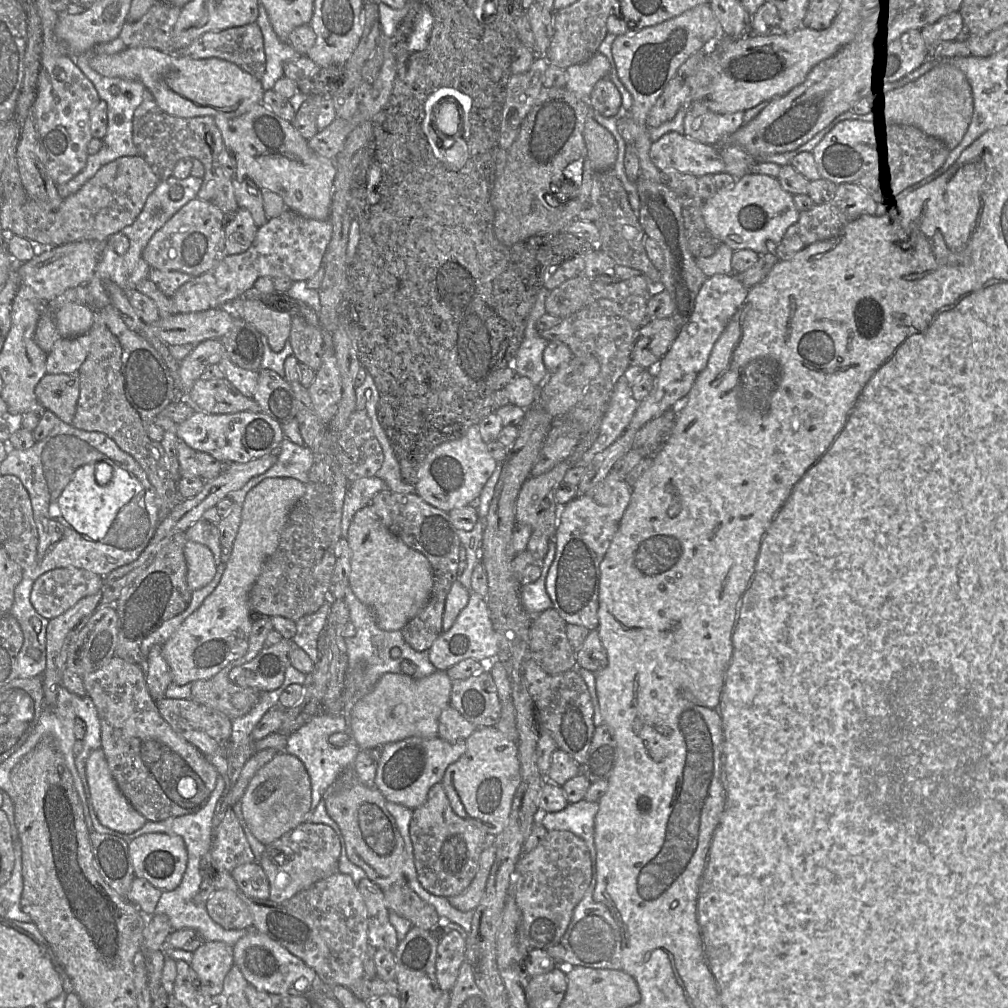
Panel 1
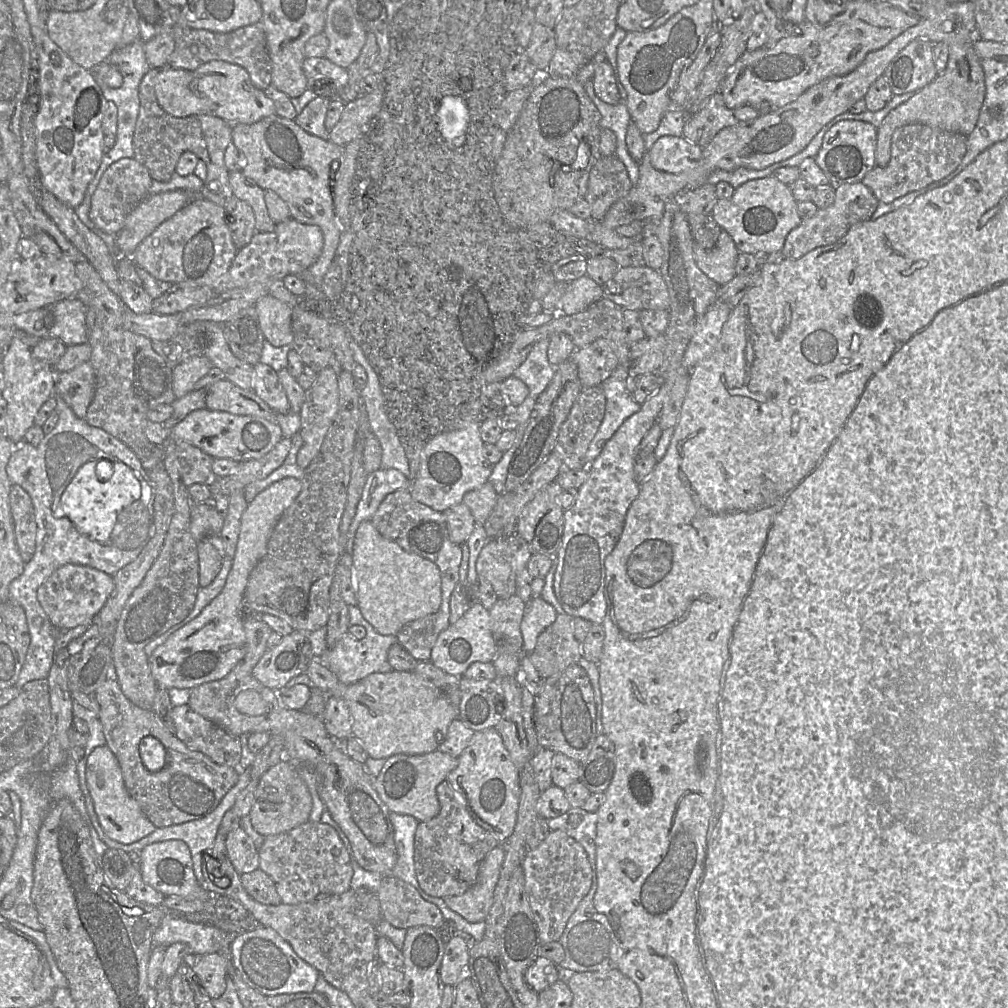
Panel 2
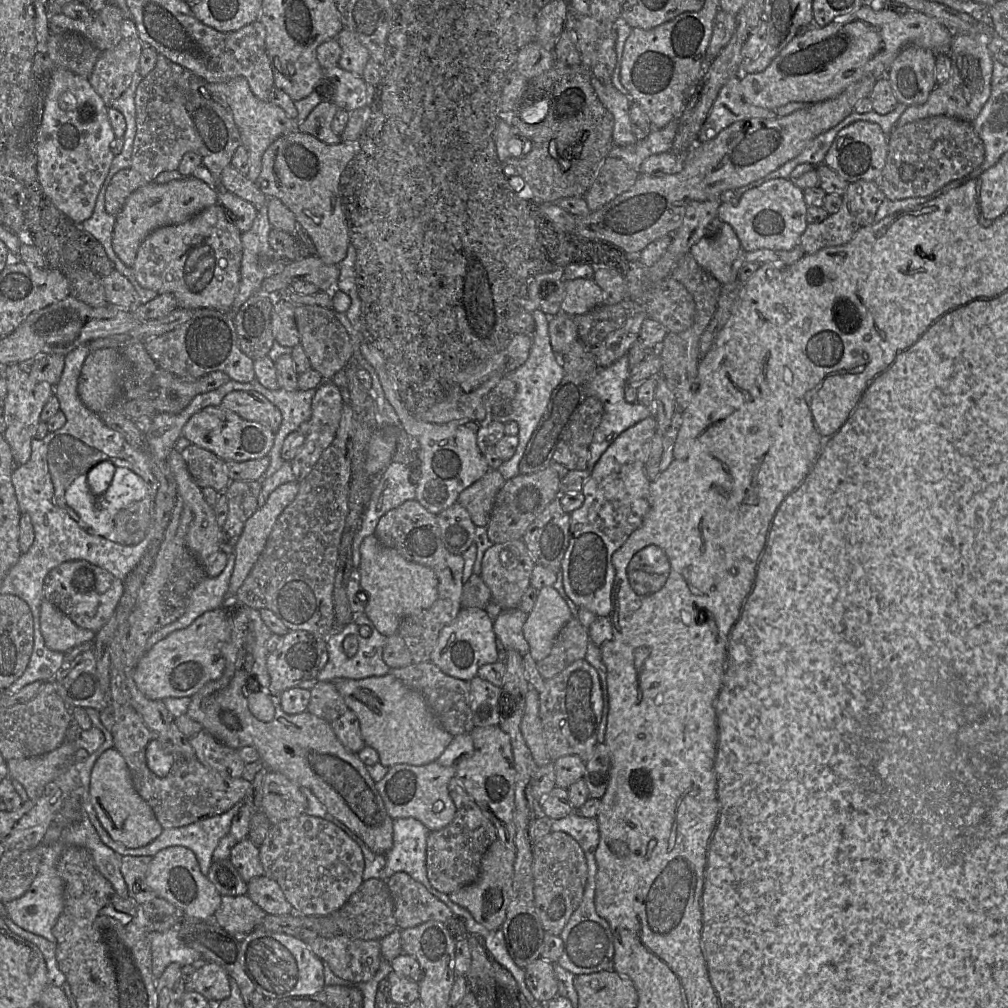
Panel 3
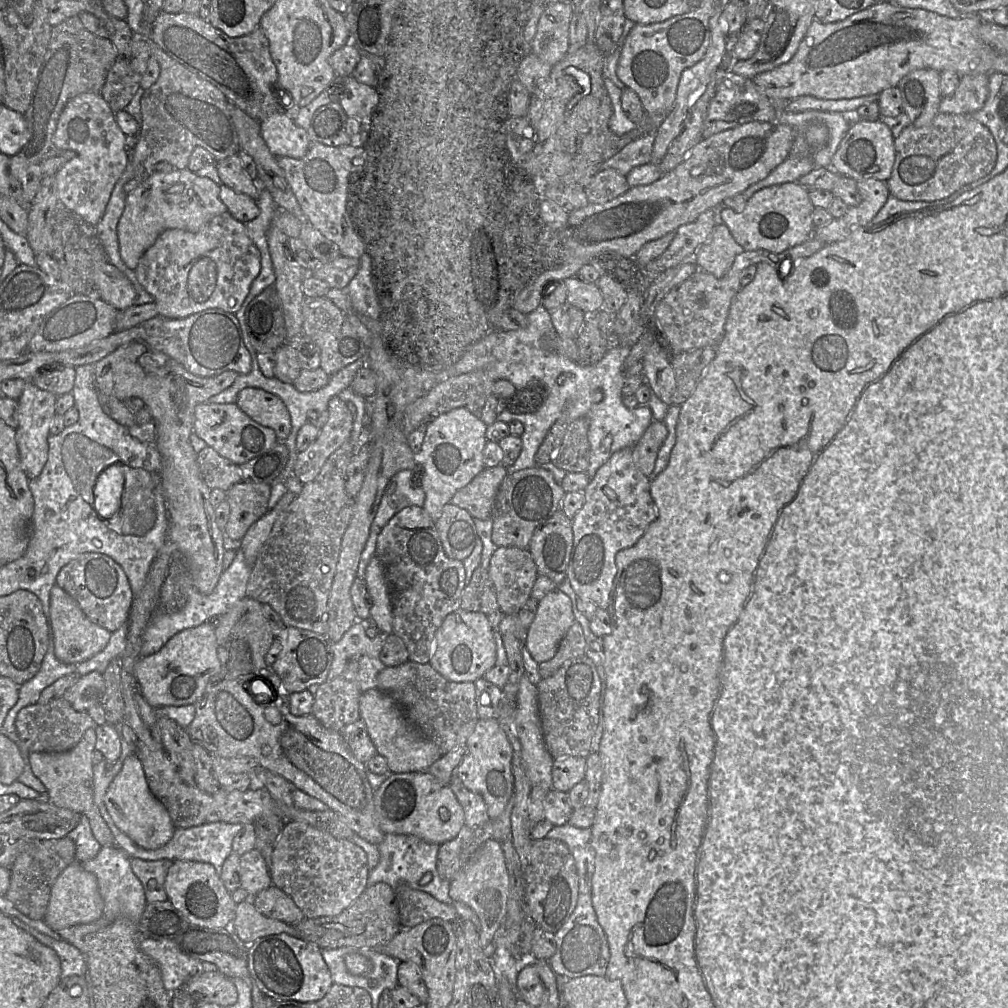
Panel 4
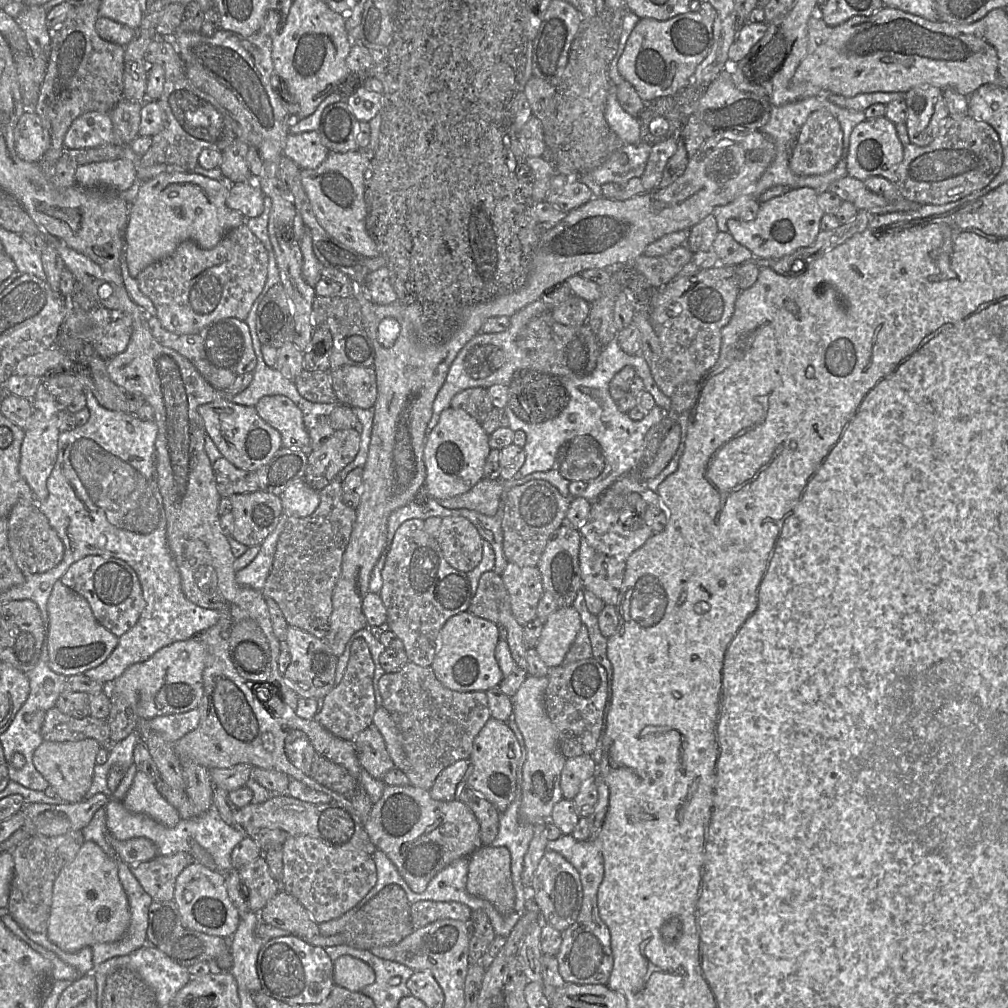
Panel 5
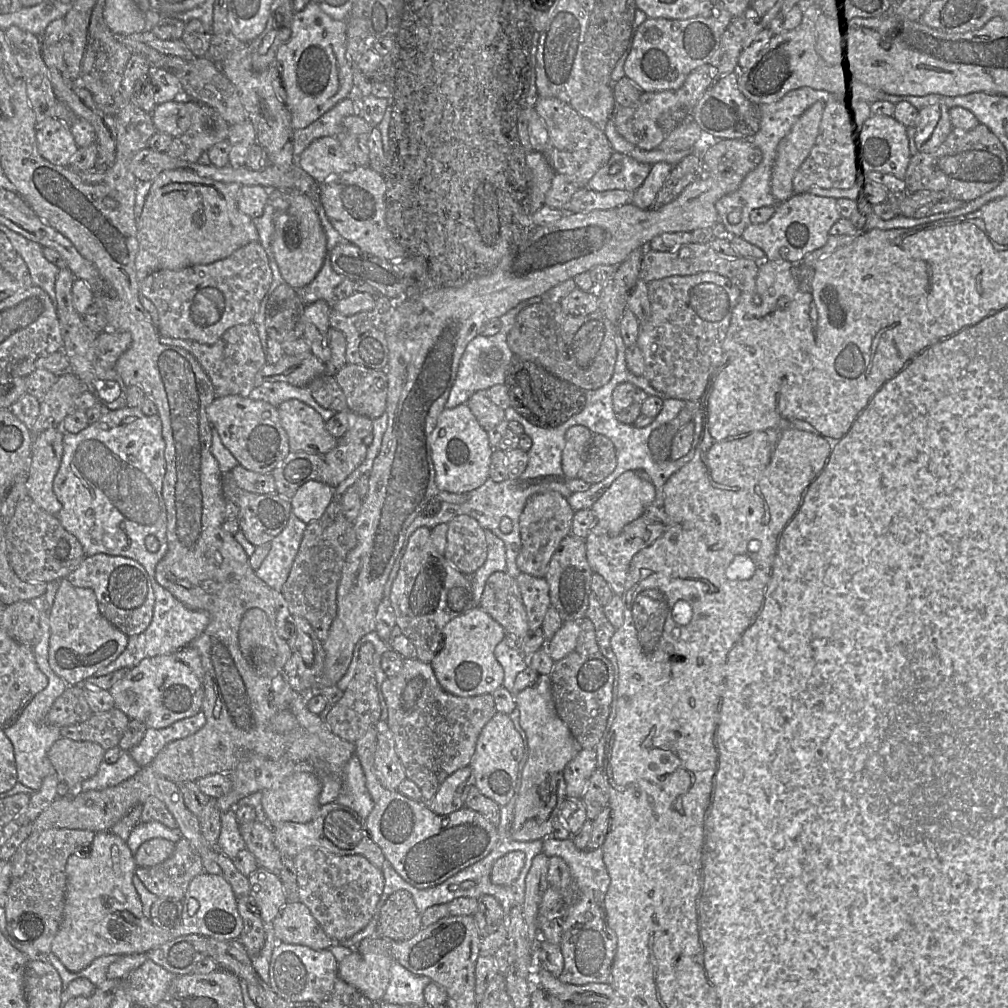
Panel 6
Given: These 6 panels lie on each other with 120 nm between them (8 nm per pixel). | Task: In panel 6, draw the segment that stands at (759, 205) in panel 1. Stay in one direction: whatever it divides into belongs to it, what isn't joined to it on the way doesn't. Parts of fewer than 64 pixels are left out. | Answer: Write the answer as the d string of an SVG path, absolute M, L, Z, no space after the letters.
M809 192L793 194L789 199L775 206L773 216L766 222L750 224L742 238L761 248L770 261L800 261L807 253L824 246L830 235L830 228L842 218L834 197L825 197Z

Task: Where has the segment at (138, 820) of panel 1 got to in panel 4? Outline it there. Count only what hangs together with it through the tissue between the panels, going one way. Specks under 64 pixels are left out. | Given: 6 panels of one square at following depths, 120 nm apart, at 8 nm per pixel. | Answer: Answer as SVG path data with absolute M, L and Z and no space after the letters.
M136 755L128 756L119 773L111 781L104 803L114 824L139 847L154 850L165 845L173 836L175 826L165 806L151 793L142 762Z

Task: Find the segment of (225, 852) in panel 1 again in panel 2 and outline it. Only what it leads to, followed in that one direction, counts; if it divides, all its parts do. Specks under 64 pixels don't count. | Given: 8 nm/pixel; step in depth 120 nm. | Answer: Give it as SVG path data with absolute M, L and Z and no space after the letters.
M240 826L226 835L225 846L230 862L240 875L259 868L259 850Z

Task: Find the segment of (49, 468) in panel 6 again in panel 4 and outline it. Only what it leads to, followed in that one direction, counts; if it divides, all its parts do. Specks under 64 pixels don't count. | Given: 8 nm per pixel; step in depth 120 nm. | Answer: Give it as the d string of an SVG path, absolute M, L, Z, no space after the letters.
M27 384L21 396L17 399L19 423L15 429L15 437L18 447L18 459L20 460L20 468L27 474L29 479L37 478L48 460L50 428L56 415L55 404L58 397L33 384Z

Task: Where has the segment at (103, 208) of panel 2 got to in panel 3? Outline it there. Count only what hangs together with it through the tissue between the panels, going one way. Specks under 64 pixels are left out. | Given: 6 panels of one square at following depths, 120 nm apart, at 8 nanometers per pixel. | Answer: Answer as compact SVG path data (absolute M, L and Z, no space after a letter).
M132 167L118 171L105 192L105 210L116 217L122 210L127 198L147 180Z

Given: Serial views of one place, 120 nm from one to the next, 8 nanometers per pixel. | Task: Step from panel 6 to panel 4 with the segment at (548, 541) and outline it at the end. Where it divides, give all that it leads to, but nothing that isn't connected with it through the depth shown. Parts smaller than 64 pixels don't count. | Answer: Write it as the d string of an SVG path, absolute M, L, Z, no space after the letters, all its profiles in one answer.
M541 467L507 474L497 492L491 515L493 543L497 547L528 549L535 531L561 510L565 494L552 473Z

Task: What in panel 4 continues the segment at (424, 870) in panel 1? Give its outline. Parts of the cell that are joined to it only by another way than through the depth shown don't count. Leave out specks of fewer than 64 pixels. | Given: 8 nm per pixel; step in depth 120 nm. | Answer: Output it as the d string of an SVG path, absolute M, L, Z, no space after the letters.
M453 771L449 787L454 792L457 800L464 810L464 824L458 834L451 840L439 845L437 853L437 872L440 876L452 880L455 875L466 865L474 852L493 836L493 819L488 815L484 799L477 793L466 788L461 779Z

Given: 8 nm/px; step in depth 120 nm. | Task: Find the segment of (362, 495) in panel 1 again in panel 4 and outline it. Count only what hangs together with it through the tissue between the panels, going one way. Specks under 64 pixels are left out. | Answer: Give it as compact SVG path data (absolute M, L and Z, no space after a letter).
M402 470L397 472L390 480L378 506L377 513L371 524L369 537L361 554L357 577L364 580L366 567L374 556L376 556L376 542L382 528L389 520L402 509L409 506L422 507L425 501L425 493L420 485L421 476L416 476L416 470Z

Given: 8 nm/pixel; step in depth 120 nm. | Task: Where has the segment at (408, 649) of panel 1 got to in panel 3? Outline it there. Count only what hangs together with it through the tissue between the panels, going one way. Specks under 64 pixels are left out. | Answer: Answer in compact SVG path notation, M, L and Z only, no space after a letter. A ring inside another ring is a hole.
M353 613L353 619L342 629L336 629L327 638L327 650L329 659L325 667L317 675L318 681L332 681L336 678L346 678L360 680L371 676L383 676L389 673L390 667L383 661L383 649L387 643L388 637L379 633L372 621L364 613ZM361 625L371 628L371 635L364 638L359 635L359 627ZM354 635L358 639L358 650L352 657L348 657L342 647L344 639Z

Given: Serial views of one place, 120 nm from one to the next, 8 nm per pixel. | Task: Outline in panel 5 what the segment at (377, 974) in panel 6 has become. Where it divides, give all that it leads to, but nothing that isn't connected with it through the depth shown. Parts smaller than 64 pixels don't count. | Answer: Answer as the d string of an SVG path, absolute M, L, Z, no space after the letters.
M350 955L340 956L333 966L334 983L353 992L362 992L375 981L375 972L371 966Z

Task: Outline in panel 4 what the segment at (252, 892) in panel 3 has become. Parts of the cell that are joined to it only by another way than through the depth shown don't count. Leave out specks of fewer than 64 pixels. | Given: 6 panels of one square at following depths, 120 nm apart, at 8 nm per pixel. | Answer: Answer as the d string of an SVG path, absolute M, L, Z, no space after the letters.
M272 884L251 897L256 909L264 916L296 925L306 918L293 899L282 889Z

